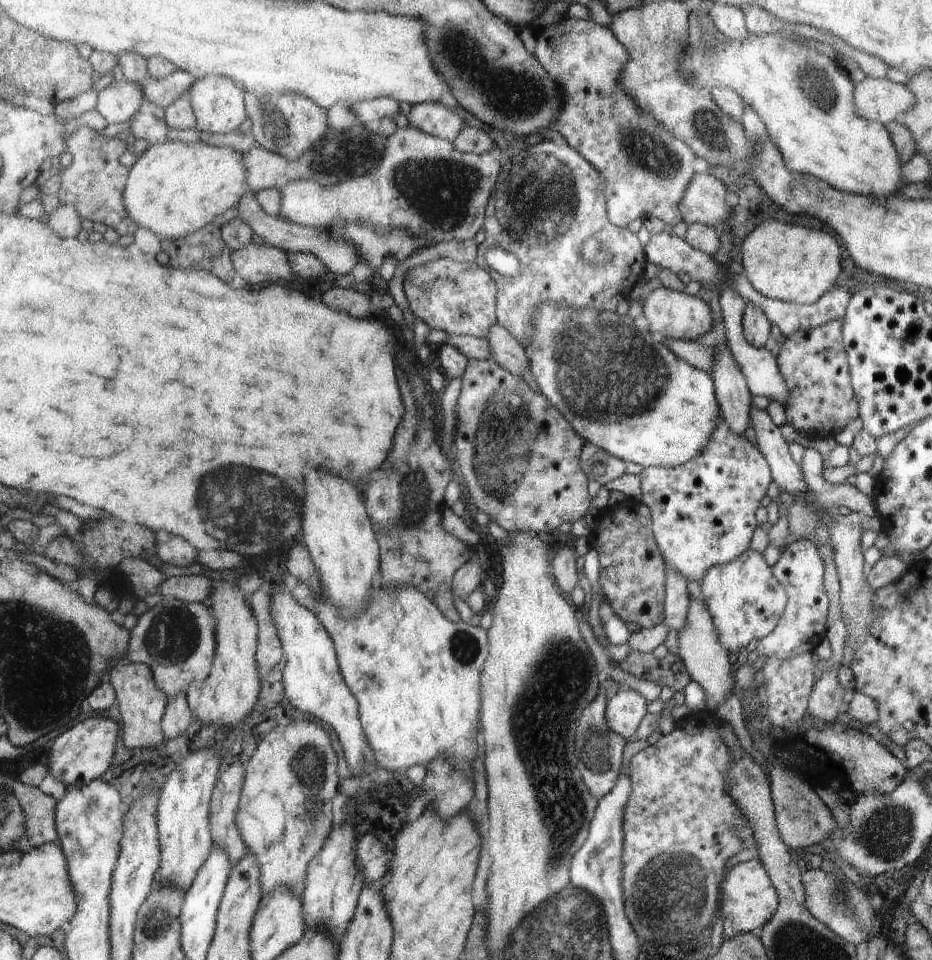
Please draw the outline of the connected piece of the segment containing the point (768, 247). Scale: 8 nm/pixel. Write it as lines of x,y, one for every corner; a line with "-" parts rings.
776,220
762,222
746,236
739,246
739,250
741,251
741,270
751,286
759,294
782,300
782,302
812,304
826,293
826,290
836,282
836,278
840,274
840,246
838,246
838,242
826,232
816,232
814,228
806,229
801,224
788,226
788,224
782,224

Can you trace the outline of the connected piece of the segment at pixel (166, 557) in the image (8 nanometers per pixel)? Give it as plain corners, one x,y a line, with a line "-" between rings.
160,531
157,538
159,539
157,555
166,565
188,568
196,563
196,558
199,558
198,548
195,548
185,537

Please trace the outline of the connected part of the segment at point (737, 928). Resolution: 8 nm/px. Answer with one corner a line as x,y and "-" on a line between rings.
758,859
748,860
734,866
728,872
722,896
722,920
724,921
723,940
762,929
776,913
776,890

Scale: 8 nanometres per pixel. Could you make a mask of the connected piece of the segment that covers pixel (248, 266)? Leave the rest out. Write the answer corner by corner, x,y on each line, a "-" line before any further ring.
249,243
242,249
233,250
233,264
236,273
248,284
258,282
278,282
291,280
294,276
288,260
288,254
271,245

